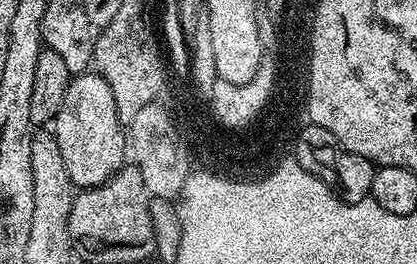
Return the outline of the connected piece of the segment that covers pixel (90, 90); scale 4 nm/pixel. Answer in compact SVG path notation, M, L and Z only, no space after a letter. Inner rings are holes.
M94 71L72 76L69 91L65 91L63 106L55 116L53 132L61 147L61 155L65 158L65 171L69 171L69 179L76 190L92 189L105 183L125 164L125 139L117 115L117 103L113 103L113 91L109 91L109 83L105 83L105 79Z

